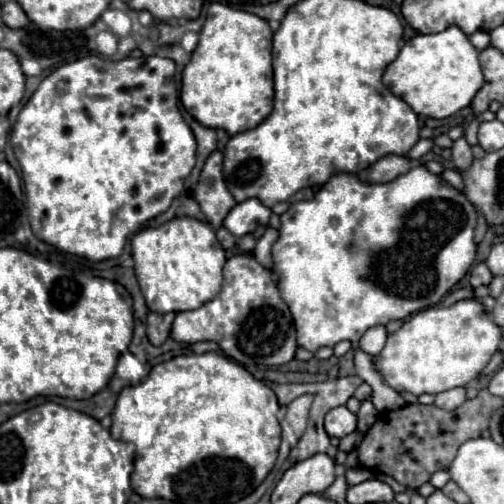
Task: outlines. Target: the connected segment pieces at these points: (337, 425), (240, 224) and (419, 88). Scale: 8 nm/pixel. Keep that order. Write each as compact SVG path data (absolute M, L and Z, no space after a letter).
M344 405L334 407L328 411L328 415L324 419L324 427L330 437L342 439L342 437L350 435L352 431L356 431L356 415L350 413Z
M246 199L244 203L238 203L230 215L224 219L224 227L234 235L242 237L248 233L254 233L260 225L268 227L272 209L264 207L258 199Z
M448 27L442 33L416 35L404 43L398 57L384 73L384 85L404 99L418 115L444 119L470 105L474 95L484 83L478 63L478 51L470 39L458 29Z

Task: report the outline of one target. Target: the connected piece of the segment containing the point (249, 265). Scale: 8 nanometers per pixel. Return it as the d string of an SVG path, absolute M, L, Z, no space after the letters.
M240 253L224 265L222 291L200 309L180 311L172 323L170 337L180 343L216 341L220 349L236 363L248 365L284 365L296 351L296 329L288 305L278 293L274 277L252 255Z

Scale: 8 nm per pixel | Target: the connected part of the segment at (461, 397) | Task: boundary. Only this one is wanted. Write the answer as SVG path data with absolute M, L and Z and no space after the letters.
M454 387L454 389L448 389L448 391L438 393L434 405L436 407L442 407L442 409L454 409L454 407L460 407L464 401L466 401L464 387Z

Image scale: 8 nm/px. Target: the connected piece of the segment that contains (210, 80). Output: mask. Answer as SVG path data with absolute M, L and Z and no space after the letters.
M220 1L208 5L208 17L200 31L200 41L192 53L190 63L182 71L182 91L180 101L186 111L196 117L204 127L224 129L230 135L254 129L272 111L274 101L274 81L272 81L272 29L266 19L232 9Z

